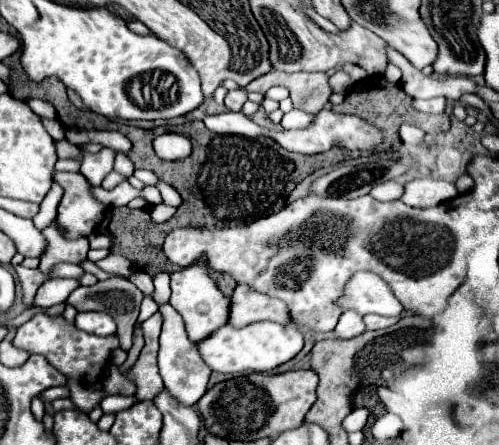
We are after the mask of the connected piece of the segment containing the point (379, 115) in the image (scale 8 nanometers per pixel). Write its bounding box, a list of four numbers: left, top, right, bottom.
[332,76,430,148]

